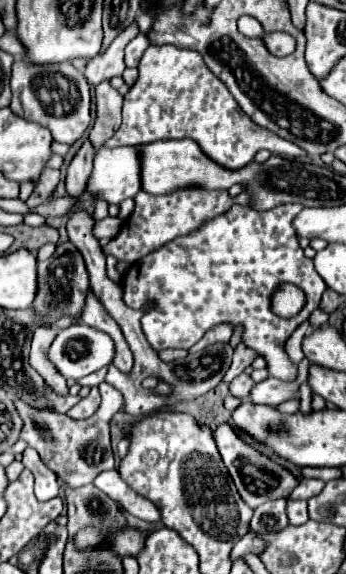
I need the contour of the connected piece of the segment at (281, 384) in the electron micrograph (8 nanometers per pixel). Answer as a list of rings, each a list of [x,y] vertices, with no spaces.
[[[267,377],[265,381],[257,383],[251,391],[251,401],[263,403],[263,405],[281,405],[283,401],[289,401],[295,391],[299,389],[297,381],[281,381],[275,377]]]

